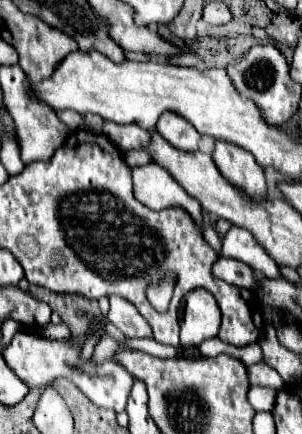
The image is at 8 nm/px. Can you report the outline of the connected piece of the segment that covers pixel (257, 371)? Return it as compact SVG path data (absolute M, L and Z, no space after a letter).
M259 362L253 366L247 367L248 379L251 384L259 384L259 386L269 386L269 388L281 388L283 378L277 374L277 370L273 370L269 364Z

